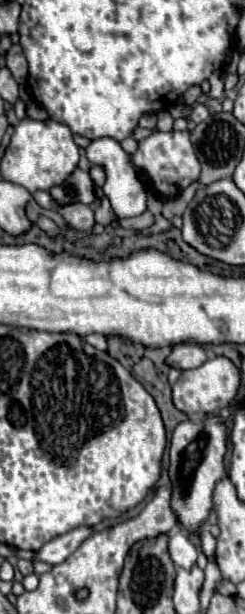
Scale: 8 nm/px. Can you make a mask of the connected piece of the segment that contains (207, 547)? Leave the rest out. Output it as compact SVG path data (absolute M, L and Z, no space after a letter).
M206 528L204 532L202 532L202 552L210 558L210 556L214 556L214 550L216 550L216 538L210 534L210 530Z

